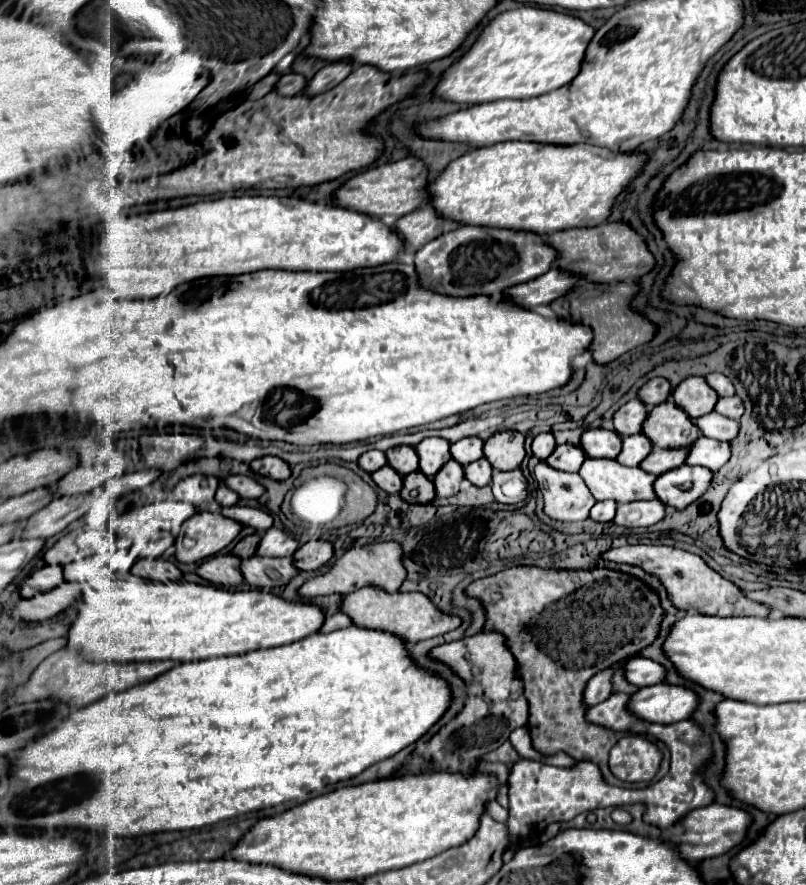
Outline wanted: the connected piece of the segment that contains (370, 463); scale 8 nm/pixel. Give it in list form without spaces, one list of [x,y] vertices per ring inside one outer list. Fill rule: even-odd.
[[[376,449],[366,451],[366,453],[358,459],[358,465],[360,465],[366,473],[374,473],[374,471],[378,471],[380,467],[386,465],[386,455],[384,455],[382,451],[376,451]]]

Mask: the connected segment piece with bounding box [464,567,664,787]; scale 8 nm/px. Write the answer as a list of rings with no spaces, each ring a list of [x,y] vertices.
[[[540,567],[504,569],[492,577],[472,581],[464,593],[478,599],[484,607],[486,623],[482,631],[496,631],[504,635],[510,653],[516,657],[516,675],[520,677],[524,695],[528,699],[528,731],[532,737],[532,747],[542,755],[556,755],[558,751],[564,751],[572,759],[592,761],[600,767],[606,783],[632,787],[618,781],[608,769],[608,753],[620,741],[622,733],[614,733],[592,723],[588,725],[588,721],[584,721],[586,709],[582,705],[582,691],[588,679],[598,671],[640,653],[656,639],[658,625],[664,615],[658,605],[658,595],[638,579],[612,569],[566,571]]]

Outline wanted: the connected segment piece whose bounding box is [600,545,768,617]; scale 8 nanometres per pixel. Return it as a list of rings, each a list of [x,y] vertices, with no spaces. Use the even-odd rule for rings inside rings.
[[[628,545],[618,549],[608,549],[600,557],[604,561],[634,565],[650,575],[656,575],[676,609],[684,609],[688,613],[700,613],[700,615],[716,615],[716,617],[768,617],[766,605],[748,601],[738,587],[734,587],[730,581],[726,581],[716,571],[712,571],[694,553],[664,545]]]

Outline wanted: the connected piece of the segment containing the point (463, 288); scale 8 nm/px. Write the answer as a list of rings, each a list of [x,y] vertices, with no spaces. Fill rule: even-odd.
[[[466,225],[424,245],[414,257],[414,267],[420,281],[424,281],[422,285],[434,293],[450,297],[498,297],[504,289],[550,271],[554,259],[556,251],[544,245],[540,235]]]

